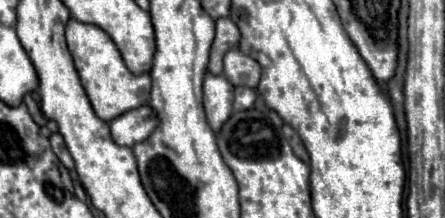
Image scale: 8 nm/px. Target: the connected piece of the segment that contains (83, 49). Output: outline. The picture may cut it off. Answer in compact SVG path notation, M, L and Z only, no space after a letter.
M70 18L68 26L66 26L66 42L68 42L70 54L74 58L76 70L80 74L82 86L90 98L90 104L102 120L110 122L110 120L118 118L120 114L124 114L132 108L138 108L150 100L150 88L152 88L150 72L132 74L126 68L114 40L102 28Z

